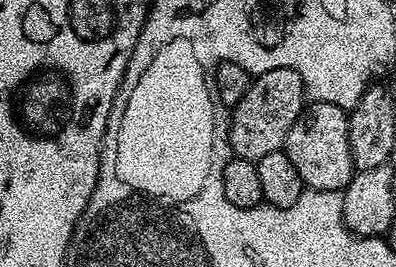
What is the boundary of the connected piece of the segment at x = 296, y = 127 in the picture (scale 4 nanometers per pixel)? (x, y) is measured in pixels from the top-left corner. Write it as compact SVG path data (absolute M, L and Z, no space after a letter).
M309 102L304 112L290 125L290 133L286 133L283 151L290 157L294 169L298 169L298 177L302 177L305 188L313 191L339 191L343 192L348 182L352 180L354 168L352 154L350 153L350 129L348 128L349 112L338 105Z

